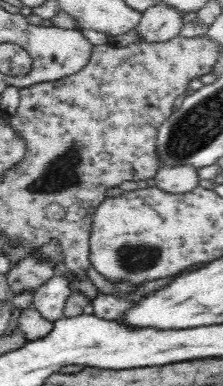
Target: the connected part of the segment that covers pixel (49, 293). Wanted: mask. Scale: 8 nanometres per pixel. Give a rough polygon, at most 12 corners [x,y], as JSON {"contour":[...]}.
{"contour":[[60,272],[34,292],[33,306],[47,320],[63,317],[71,282]]}

